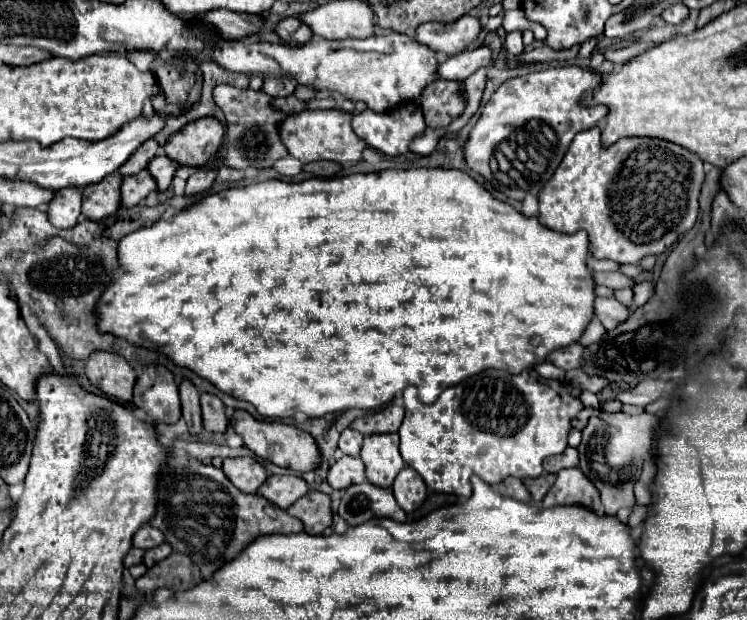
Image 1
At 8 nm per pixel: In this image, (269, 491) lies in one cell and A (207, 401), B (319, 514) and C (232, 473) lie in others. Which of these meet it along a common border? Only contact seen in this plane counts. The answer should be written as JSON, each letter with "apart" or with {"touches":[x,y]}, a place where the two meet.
{"A":"apart","B":{"touches":[299,498]},"C":{"touches":[262,484]}}

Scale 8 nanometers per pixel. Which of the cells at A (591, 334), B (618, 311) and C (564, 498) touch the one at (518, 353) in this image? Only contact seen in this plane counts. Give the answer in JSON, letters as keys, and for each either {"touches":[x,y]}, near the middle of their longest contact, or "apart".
{"A":{"touches":[585,329]},"B":{"touches":[593,306]},"C":"apart"}

